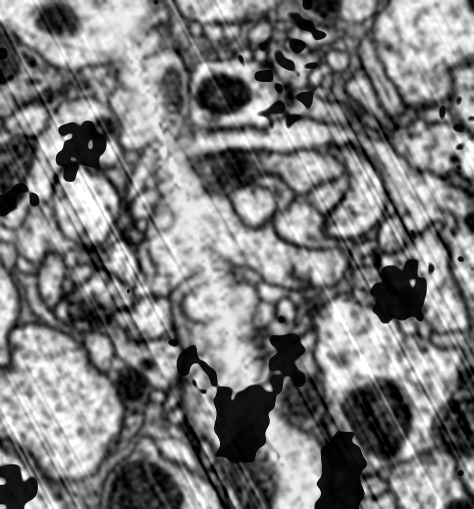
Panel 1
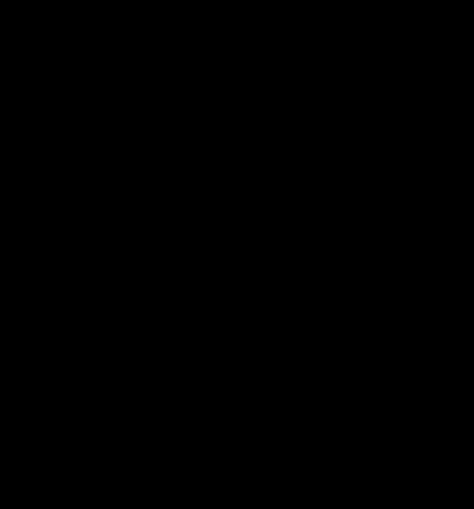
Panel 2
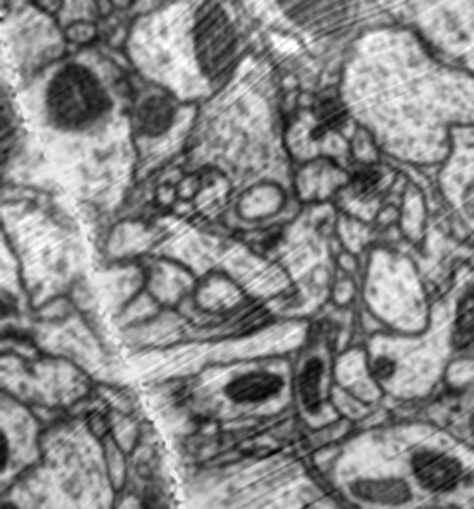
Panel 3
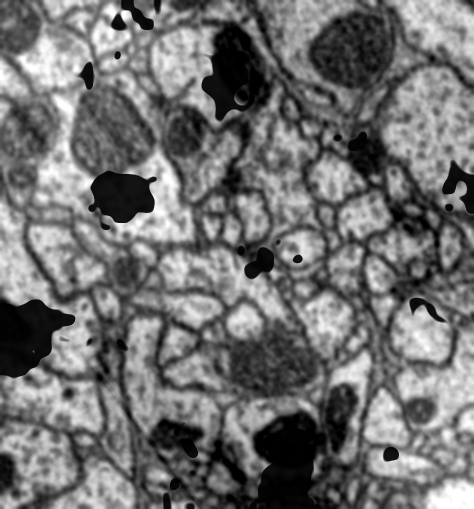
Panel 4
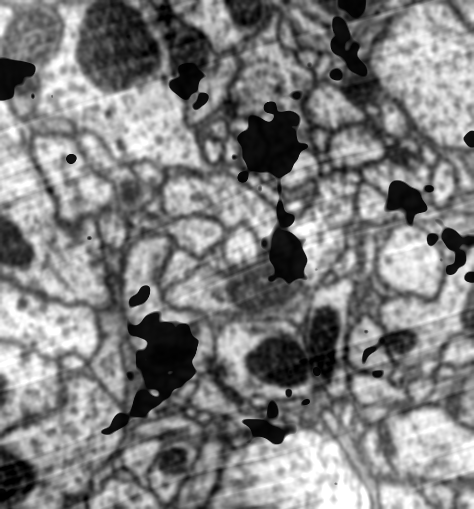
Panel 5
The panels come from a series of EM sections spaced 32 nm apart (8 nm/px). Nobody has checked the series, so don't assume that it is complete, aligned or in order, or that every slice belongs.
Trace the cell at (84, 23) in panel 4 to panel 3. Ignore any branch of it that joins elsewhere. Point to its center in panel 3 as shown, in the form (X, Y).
(49, 0)

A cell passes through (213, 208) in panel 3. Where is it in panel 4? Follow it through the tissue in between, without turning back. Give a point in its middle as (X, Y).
(250, 206)

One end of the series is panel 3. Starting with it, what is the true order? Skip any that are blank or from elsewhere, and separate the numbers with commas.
3, 1, 5, 4

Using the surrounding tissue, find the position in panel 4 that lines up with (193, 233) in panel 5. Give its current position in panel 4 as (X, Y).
(191, 311)

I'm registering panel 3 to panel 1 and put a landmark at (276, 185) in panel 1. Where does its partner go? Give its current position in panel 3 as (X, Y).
(195, 313)

